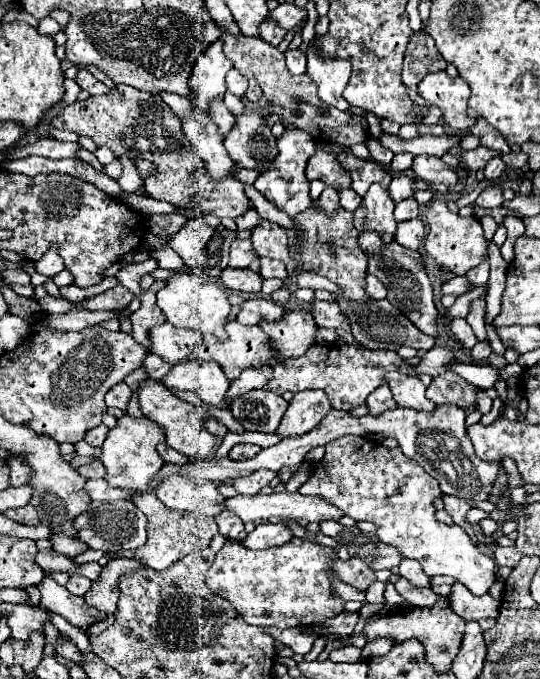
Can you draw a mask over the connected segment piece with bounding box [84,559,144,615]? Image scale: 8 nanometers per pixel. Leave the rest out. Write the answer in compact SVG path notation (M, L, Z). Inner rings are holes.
M110 559L102 569L100 579L94 581L92 589L86 593L86 603L90 603L90 607L98 607L106 615L114 613L118 603L118 577L126 571L132 571L134 567L144 565L134 559Z

